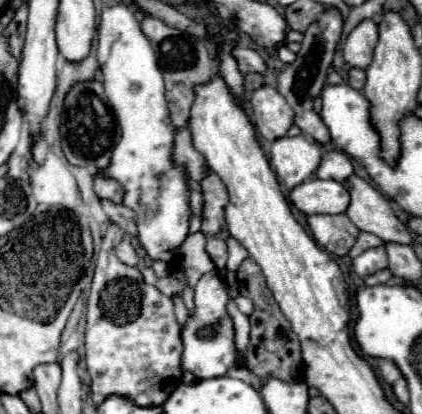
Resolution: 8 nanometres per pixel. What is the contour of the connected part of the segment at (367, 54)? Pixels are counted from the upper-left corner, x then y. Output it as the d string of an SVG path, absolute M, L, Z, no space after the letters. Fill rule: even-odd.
M371 19L361 21L347 37L345 45L343 45L343 57L351 67L357 69L367 69L373 61L373 51L377 45L379 33L377 33L377 25Z

